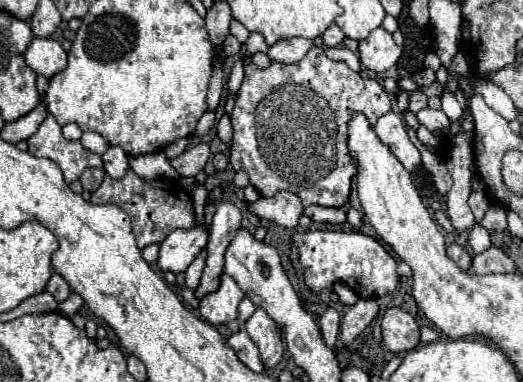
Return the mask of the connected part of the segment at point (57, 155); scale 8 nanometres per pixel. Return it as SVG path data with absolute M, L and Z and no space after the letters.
M51 114L45 118L45 122L27 142L29 142L29 152L33 156L45 156L61 168L67 184L79 180L85 168L91 166L103 168L103 160L99 154L85 150L81 142L69 142L63 138L61 126L55 122Z

